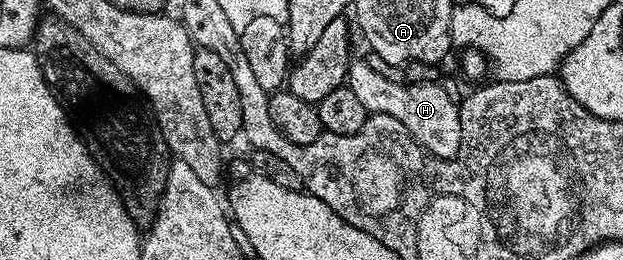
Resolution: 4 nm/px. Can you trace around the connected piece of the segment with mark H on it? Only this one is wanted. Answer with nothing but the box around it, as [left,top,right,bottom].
[345,60,461,158]

